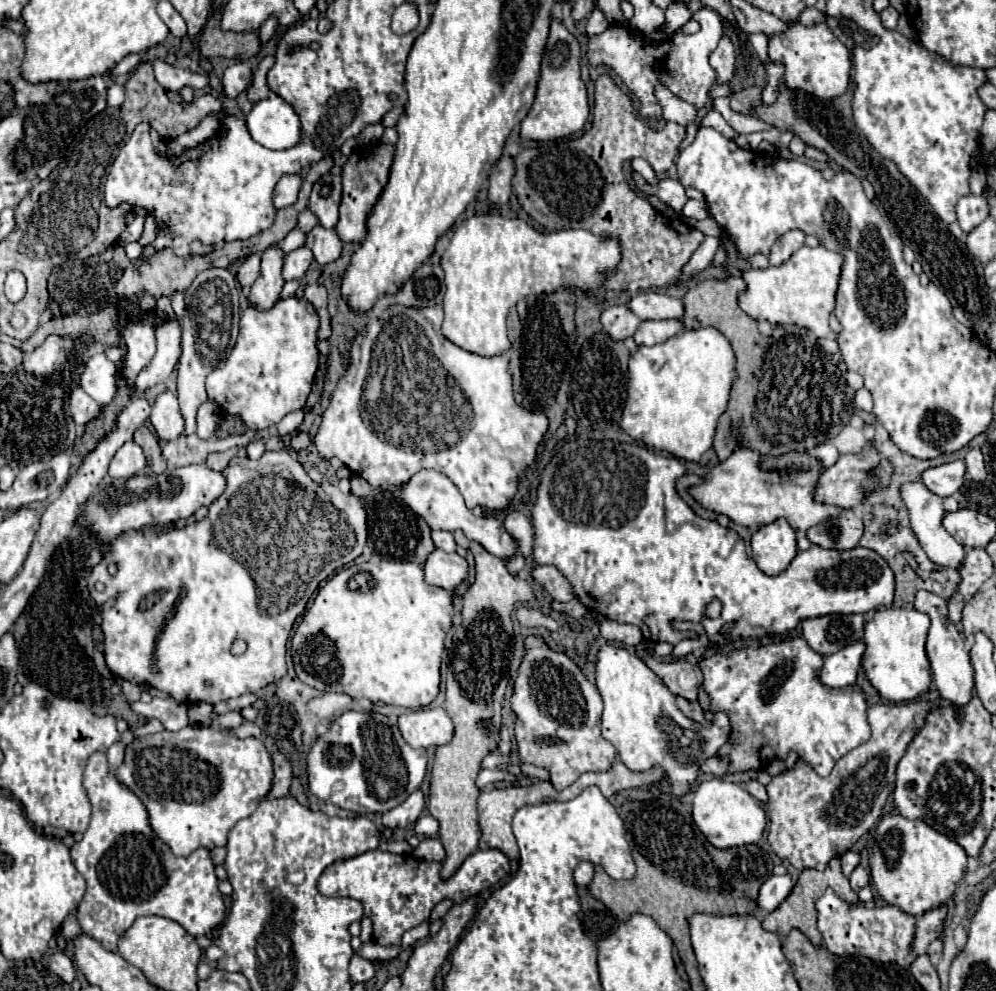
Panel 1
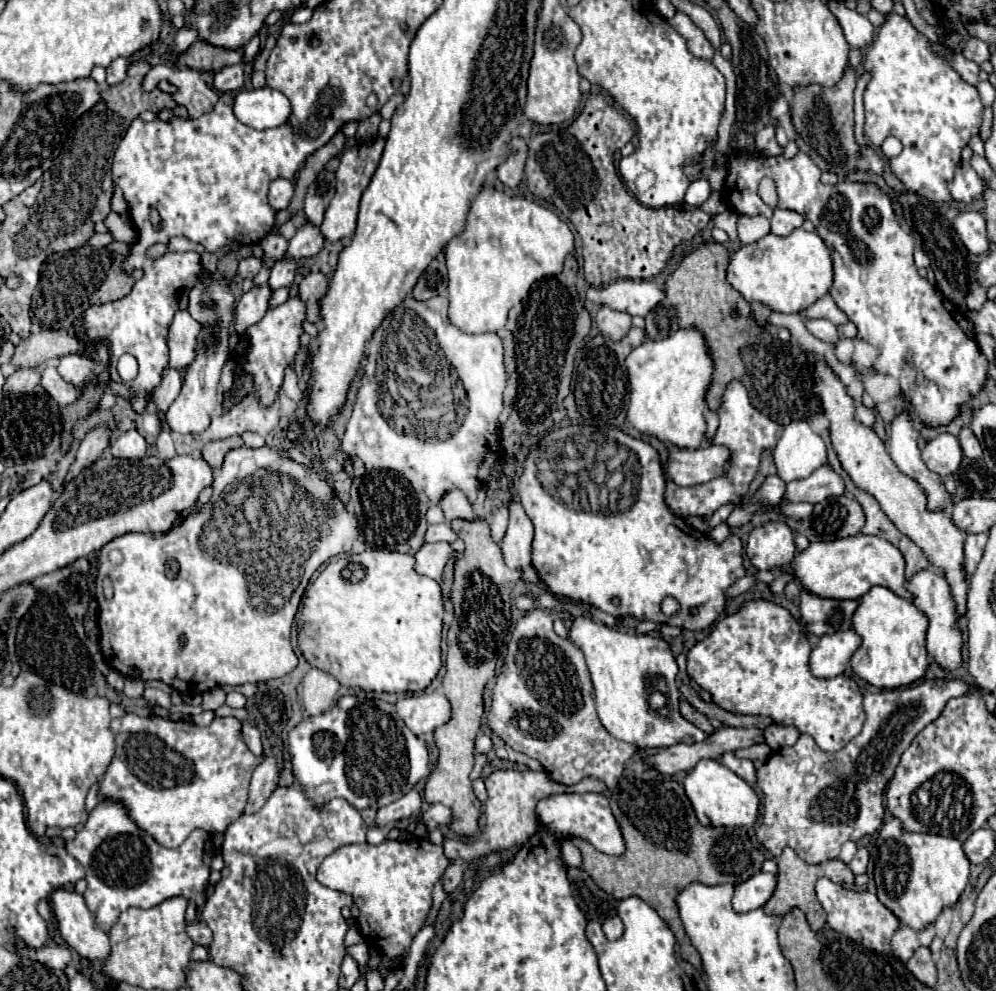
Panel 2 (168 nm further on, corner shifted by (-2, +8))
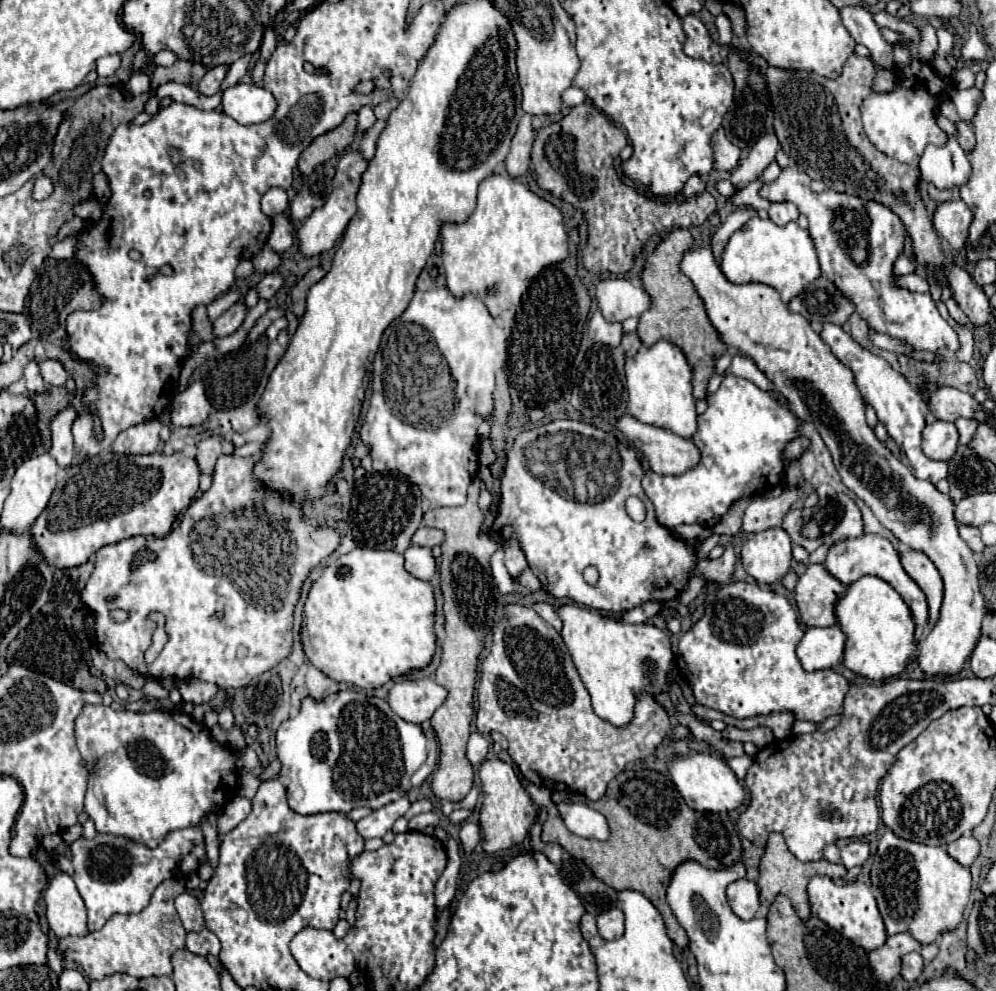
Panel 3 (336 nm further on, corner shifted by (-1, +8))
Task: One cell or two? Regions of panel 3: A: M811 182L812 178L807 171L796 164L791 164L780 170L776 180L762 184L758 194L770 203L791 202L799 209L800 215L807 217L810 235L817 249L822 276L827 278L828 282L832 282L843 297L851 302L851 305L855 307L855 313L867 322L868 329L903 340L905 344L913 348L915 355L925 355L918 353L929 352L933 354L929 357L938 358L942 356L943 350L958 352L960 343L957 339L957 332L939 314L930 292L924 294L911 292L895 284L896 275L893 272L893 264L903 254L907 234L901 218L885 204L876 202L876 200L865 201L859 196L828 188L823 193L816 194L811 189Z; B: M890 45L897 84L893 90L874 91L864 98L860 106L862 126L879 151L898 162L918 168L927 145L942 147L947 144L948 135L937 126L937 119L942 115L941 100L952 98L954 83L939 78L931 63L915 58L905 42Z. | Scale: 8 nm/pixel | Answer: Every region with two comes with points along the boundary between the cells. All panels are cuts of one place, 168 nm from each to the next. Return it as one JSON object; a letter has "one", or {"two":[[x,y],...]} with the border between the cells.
{"A":"one","B":"one"}

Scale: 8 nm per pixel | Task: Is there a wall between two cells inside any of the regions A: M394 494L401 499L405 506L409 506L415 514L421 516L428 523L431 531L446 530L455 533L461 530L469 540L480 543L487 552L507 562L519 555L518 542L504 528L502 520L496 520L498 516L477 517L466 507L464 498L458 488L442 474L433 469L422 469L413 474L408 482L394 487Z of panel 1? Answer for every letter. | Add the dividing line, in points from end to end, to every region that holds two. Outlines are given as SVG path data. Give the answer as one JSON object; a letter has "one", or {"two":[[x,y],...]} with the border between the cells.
{"A":"one"}

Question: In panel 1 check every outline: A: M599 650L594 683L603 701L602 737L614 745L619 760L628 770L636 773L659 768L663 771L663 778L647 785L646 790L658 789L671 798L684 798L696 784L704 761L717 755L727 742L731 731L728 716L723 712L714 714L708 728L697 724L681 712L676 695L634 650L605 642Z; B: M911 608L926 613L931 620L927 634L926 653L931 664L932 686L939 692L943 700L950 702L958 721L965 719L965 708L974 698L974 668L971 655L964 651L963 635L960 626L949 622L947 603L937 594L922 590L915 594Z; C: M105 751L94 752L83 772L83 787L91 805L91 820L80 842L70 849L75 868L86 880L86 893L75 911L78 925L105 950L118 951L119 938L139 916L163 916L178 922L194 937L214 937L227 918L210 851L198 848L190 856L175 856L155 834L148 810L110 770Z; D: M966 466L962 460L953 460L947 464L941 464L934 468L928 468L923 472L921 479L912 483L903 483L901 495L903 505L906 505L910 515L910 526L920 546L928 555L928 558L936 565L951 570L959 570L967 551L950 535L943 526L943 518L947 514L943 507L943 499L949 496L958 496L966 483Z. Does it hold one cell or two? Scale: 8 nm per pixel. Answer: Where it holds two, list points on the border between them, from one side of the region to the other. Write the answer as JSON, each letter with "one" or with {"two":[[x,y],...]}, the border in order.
{"A":"one","B":"one","C":"one","D":{"two":[[919,480],[933,493],[943,498]]}}

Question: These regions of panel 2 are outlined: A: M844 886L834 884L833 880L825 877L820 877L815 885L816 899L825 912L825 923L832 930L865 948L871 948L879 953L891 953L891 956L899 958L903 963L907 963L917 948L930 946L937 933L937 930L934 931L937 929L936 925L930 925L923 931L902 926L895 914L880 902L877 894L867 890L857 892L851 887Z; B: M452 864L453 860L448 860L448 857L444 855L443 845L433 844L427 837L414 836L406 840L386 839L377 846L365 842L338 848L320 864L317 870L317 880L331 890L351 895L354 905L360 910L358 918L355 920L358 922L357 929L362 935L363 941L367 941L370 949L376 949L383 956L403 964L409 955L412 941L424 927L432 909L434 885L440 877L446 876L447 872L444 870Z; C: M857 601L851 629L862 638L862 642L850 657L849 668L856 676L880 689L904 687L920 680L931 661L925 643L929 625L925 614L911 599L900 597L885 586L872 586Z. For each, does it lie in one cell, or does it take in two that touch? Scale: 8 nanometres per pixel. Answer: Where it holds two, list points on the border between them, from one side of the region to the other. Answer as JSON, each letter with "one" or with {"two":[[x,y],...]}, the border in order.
{"A":{"two":[[900,924],[890,939],[891,952]]},"B":"one","C":"one"}

